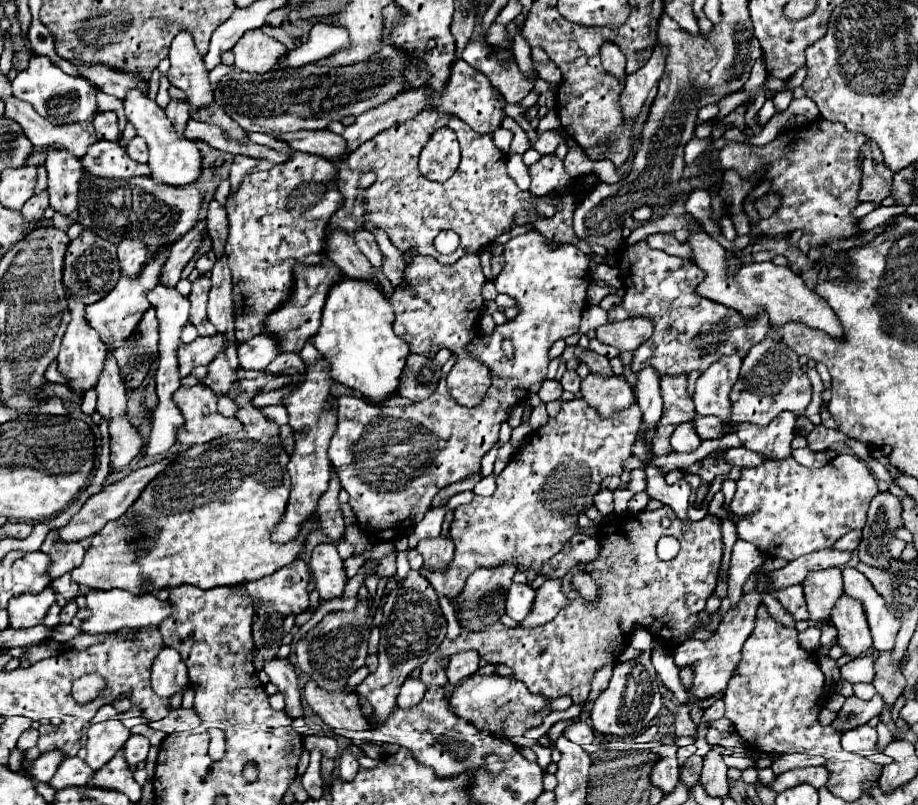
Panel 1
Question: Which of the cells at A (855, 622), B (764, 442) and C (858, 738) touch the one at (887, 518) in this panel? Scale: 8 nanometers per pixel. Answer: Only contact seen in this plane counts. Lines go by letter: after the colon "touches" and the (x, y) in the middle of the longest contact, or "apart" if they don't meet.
A: apart
B: apart
C: apart

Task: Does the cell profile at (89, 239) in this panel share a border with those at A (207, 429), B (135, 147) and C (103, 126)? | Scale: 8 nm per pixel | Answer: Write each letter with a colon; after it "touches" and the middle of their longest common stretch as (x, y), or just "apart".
A: apart
B: apart
C: apart

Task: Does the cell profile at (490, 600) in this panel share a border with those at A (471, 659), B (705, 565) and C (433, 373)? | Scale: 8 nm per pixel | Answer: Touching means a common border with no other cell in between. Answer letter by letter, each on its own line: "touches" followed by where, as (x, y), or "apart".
A: apart
B: touches (481, 628)
C: apart

